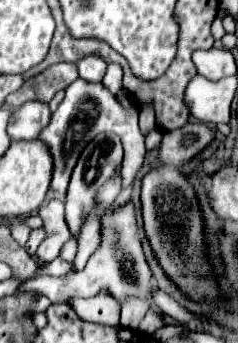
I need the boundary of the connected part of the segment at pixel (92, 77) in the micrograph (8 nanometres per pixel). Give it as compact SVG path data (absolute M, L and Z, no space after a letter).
M82 58L82 62L76 62L80 78L84 78L86 82L102 82L104 74L106 74L106 64L102 62L102 58Z

